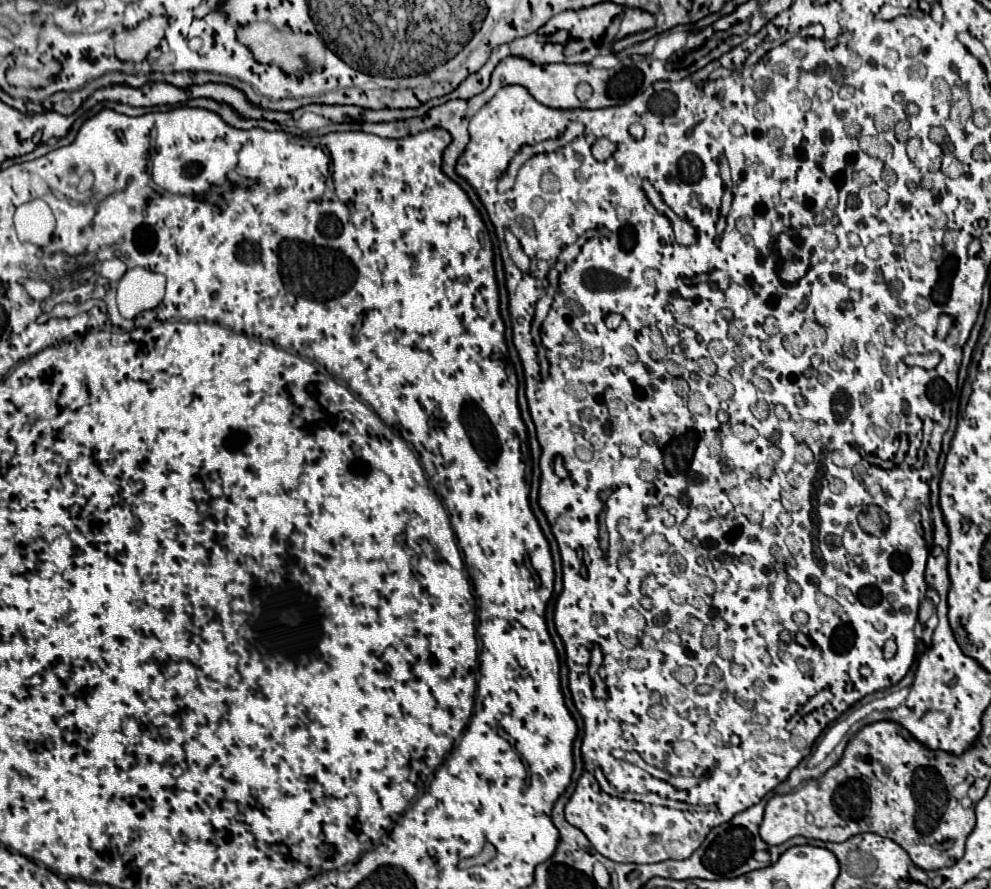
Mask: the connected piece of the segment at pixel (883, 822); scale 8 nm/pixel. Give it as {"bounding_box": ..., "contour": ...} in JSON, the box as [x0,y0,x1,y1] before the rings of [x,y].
{"bounding_box":[759,721,975,871],"contour":[[[891,721],[867,725],[849,741],[839,765],[829,769],[819,779],[807,781],[799,791],[769,799],[759,835],[767,845],[781,845],[787,839],[795,837],[797,829],[801,831],[801,825],[805,833],[809,833],[803,837],[835,843],[843,843],[859,833],[875,833],[889,837],[899,847],[903,847],[911,861],[923,871],[951,867],[963,857],[965,839],[975,827],[975,795],[969,795],[969,799],[973,801],[971,807],[963,807],[959,801],[955,801],[953,787],[959,785],[959,779],[951,779],[951,771],[947,771],[947,767],[963,767],[963,755],[955,757],[943,751],[929,751],[921,743],[911,739],[911,735],[903,727]]]}

